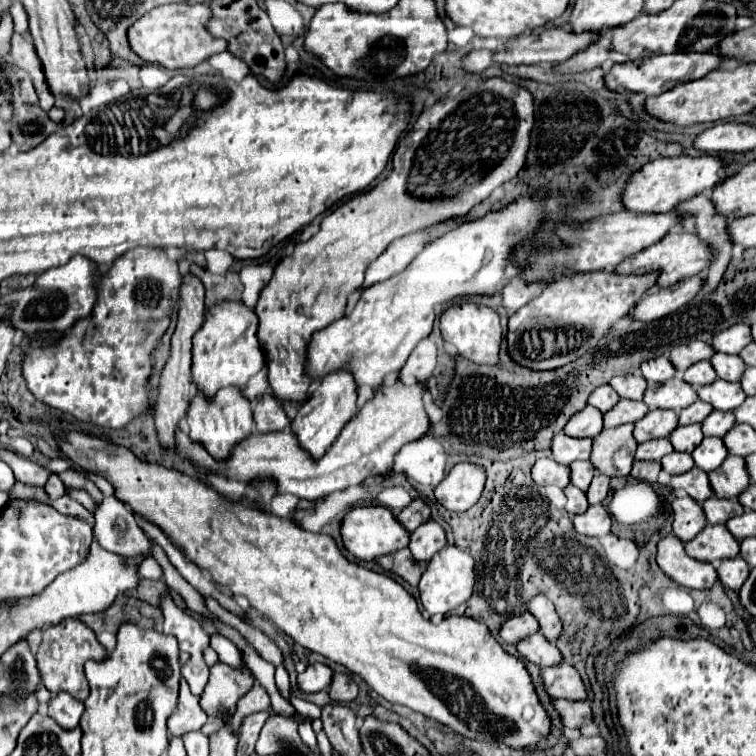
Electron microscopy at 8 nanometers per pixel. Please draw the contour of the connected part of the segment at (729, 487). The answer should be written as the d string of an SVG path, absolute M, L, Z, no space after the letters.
M729 455L721 463L721 467L709 473L709 483L715 497L735 499L749 485L749 475L745 473L745 461L741 457Z

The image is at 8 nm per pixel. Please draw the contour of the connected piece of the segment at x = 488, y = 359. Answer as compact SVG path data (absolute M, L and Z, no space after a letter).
M461 301L461 303L453 303L439 321L439 329L441 335L447 343L455 345L457 353L473 363L479 365L495 365L499 361L499 347L501 347L501 325L499 325L499 315L491 309L485 307L481 303L473 303L473 301Z

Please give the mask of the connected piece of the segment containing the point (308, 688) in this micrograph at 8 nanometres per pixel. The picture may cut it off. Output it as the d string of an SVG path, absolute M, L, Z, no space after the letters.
M313 663L313 665L307 665L303 673L297 675L297 687L303 693L317 693L329 687L331 677L333 677L333 671L327 665Z

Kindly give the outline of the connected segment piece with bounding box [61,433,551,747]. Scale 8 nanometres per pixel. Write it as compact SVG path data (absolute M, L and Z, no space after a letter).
M67 433L63 439L67 439L71 443L71 447L61 447L63 453L75 461L81 469L85 471L91 471L91 473L97 473L101 477L105 477L113 487L115 487L115 497L123 503L127 503L131 507L133 513L137 513L139 517L147 519L147 521L153 521L155 525L159 525L163 529L163 533L179 547L185 549L185 555L197 563L199 567L207 569L211 575L213 575L213 581L217 585L225 585L229 587L229 591L233 595L243 595L245 599L249 599L249 605L257 611L261 611L267 619L271 619L285 635L289 635L295 643L299 643L301 647L309 649L309 651L315 651L327 659L331 659L333 663L341 663L343 667L347 667L351 673L359 675L365 679L365 683L377 691L383 699L387 699L389 703L399 703L399 705L405 705L413 711L419 711L423 713L425 717L431 717L451 729L455 729L457 733L469 737L469 739L477 739L477 741L503 741L505 745L509 747L527 747L527 745L535 745L539 743L541 739L545 739L549 735L549 729L551 729L551 723L549 723L549 715L545 713L545 709L541 707L537 695L535 695L535 689L533 689L533 683L531 683L531 677L529 673L525 671L525 665L519 657L513 657L509 653L505 653L501 649L501 645L495 641L495 637L489 633L489 629L475 621L475 619L469 619L469 617L459 617L459 615L451 615L451 617L445 617L441 623L429 623L419 607L417 607L417 601L397 583L393 581L391 577L387 575L381 575L381 573L373 573L365 567L359 567L355 563L349 563L343 553L339 551L339 547L335 545L335 541L329 537L329 535L319 535L319 533L307 533L303 531L295 521L291 519L285 519L285 517L275 517L275 515L269 515L267 511L261 511L261 509L253 509L253 505L245 507L241 503L233 503L233 501L227 501L223 497L217 495L217 491L209 489L207 485L199 483L197 479L189 477L189 475L183 475L179 471L173 471L173 469L165 469L163 465L145 465L145 461L139 461L129 449L125 447L115 447L115 445L109 445L101 439L91 439L89 435L83 435L83 433Z

